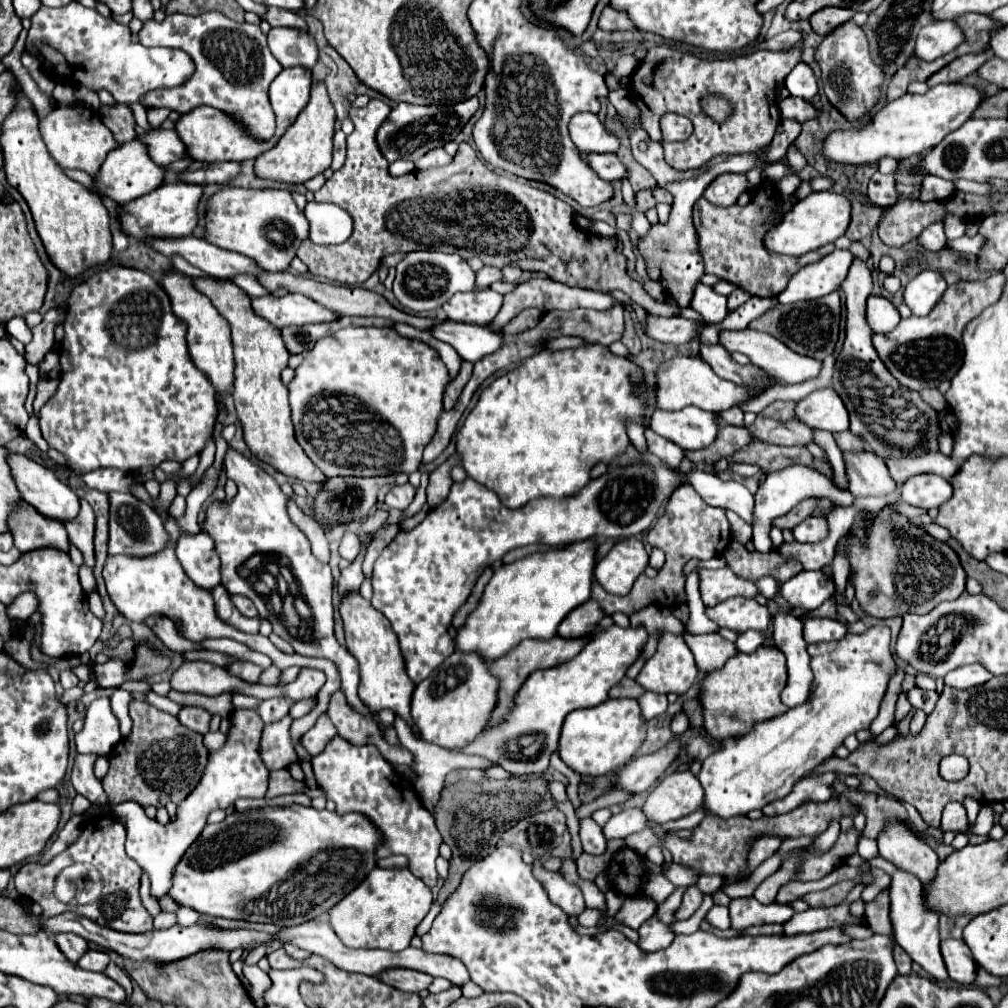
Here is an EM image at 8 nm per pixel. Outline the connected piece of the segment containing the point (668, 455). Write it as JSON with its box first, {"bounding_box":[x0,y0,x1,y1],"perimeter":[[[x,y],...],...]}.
{"bounding_box":[645,429,683,467],"perimeter":[[[645,429],[645,437],[647,437],[647,447],[653,455],[661,457],[667,465],[671,467],[679,467],[681,463],[681,457],[683,457],[683,449],[679,445],[675,445],[673,441],[657,435],[655,431],[651,429]]]}

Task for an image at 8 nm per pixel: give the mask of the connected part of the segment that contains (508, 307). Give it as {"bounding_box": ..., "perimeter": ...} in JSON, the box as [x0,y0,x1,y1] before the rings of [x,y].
{"bounding_box":[489,279,623,331],"perimeter":[[[529,279],[529,281],[515,285],[515,289],[505,295],[505,303],[503,303],[501,311],[497,313],[497,317],[489,323],[489,329],[499,331],[511,317],[515,317],[517,313],[521,313],[527,307],[535,307],[535,309],[547,313],[547,311],[553,311],[553,309],[569,311],[569,309],[577,309],[577,307],[591,307],[591,309],[599,309],[599,311],[609,311],[615,305],[623,305],[623,303],[617,301],[615,297],[607,295],[607,293],[595,293],[595,291],[585,291],[585,289],[579,289],[579,287],[569,287],[569,285],[553,281],[553,279]]]}

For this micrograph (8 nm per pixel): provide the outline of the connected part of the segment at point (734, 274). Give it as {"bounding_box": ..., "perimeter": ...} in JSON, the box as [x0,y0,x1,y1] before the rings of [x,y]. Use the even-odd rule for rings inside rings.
{"bounding_box":[693,183,835,297],"perimeter":[[[771,183],[761,185],[759,193],[755,199],[741,207],[741,205],[729,205],[729,207],[719,207],[711,205],[705,197],[701,197],[695,207],[693,207],[693,223],[697,231],[697,245],[699,253],[705,263],[705,273],[715,275],[719,279],[725,279],[733,283],[735,287],[759,295],[759,297],[775,297],[779,295],[787,281],[791,279],[793,273],[799,271],[799,267],[819,261],[827,253],[835,249],[835,245],[825,245],[821,249],[809,251],[807,255],[801,257],[785,257],[785,255],[769,255],[763,247],[763,235],[773,227],[777,221],[769,221],[769,215],[775,211],[779,193]]]}

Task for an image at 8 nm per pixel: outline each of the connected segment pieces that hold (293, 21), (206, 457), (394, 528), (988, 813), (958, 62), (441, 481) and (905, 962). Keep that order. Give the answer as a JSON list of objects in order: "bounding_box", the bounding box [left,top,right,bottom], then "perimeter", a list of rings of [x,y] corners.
[{"bounding_box":[263,7,307,31],"perimeter":[[[269,7],[267,15],[263,19],[269,21],[271,27],[295,27],[299,31],[307,31],[305,19],[299,13],[295,13],[295,11],[285,11],[285,9]]]},{"bounding_box":[188,440,216,482],"perimeter":[[[211,440],[209,441],[209,443],[207,443],[205,449],[203,449],[203,451],[199,453],[200,457],[199,467],[193,475],[188,477],[191,481],[195,482],[199,478],[201,478],[205,470],[212,465],[215,459],[215,452],[216,452],[215,443],[214,440]]]},{"bounding_box":[363,523,401,577],"perimeter":[[[395,523],[395,525],[383,525],[383,527],[379,527],[379,529],[375,531],[375,535],[373,535],[373,539],[371,539],[371,545],[369,545],[369,549],[367,549],[365,561],[363,561],[363,573],[365,573],[367,577],[371,577],[375,559],[381,555],[381,551],[393,541],[393,537],[395,537],[399,531],[401,531],[401,529],[399,529],[397,523]]]},{"bounding_box":[969,805,995,835],"perimeter":[[[981,805],[979,817],[977,817],[977,825],[969,827],[969,833],[977,833],[977,835],[987,835],[987,831],[991,831],[995,823],[995,813],[991,809],[991,805]]]},{"bounding_box":[927,49,993,87],"perimeter":[[[989,49],[989,55],[963,55],[961,59],[955,59],[953,63],[945,65],[941,71],[933,73],[929,79],[927,79],[927,85],[929,87],[935,87],[939,83],[957,83],[961,81],[963,77],[971,75],[977,71],[977,67],[981,67],[981,63],[985,63],[987,59],[993,57],[993,51]]]},{"bounding_box":[427,453,461,507],"perimeter":[[[453,453],[445,463],[441,463],[429,477],[429,487],[427,487],[427,503],[429,507],[441,505],[451,491],[453,479],[451,479],[451,469],[455,465],[461,465],[461,455]]]},{"bounding_box":[893,941,911,975],"perimeter":[[[893,941],[893,957],[895,957],[895,965],[897,965],[897,973],[899,975],[909,975],[911,973],[911,957],[905,953],[905,949],[901,949],[897,945],[897,941]]]}]

